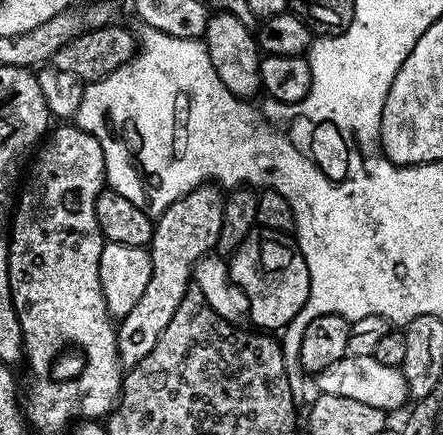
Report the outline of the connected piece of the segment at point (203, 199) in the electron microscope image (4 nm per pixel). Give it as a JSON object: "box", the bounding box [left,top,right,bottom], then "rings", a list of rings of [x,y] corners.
{"box":[116,183,224,370],"rings":[[[203,183],[178,197],[154,222],[154,234],[148,246],[150,278],[144,295],[136,299],[136,307],[120,318],[116,325],[118,334],[118,360],[123,370],[134,368],[152,347],[156,347],[164,327],[172,323],[172,315],[180,299],[191,288],[194,265],[217,246],[220,223],[224,219],[224,193],[213,183]]]}

